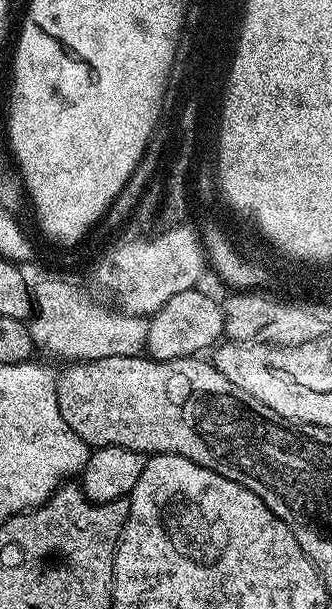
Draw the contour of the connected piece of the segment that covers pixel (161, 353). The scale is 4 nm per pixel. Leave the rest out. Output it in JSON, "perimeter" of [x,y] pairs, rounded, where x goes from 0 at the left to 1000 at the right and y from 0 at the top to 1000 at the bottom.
{"perimeter":[[[599,473],[548,478],[548,484],[524,484],[500,504],[458,516],[446,529],[443,585],[470,593],[584,586],[636,575],[678,552],[666,496],[602,479]]]}

